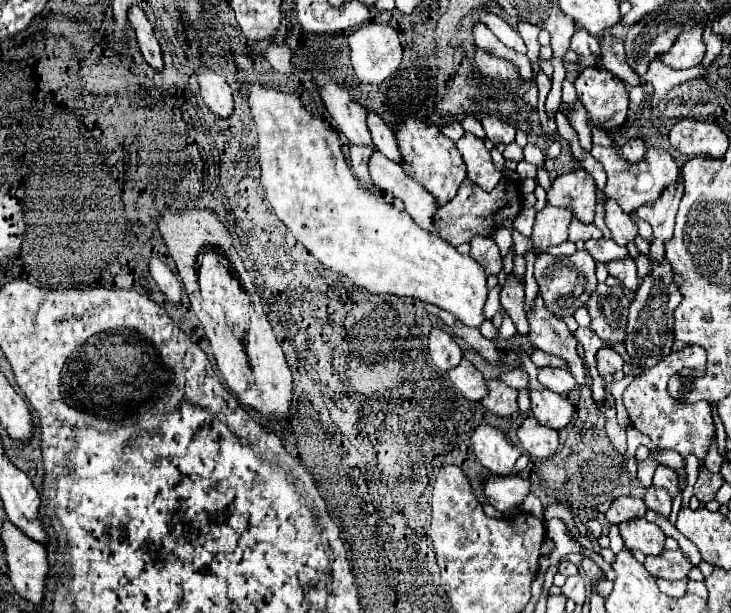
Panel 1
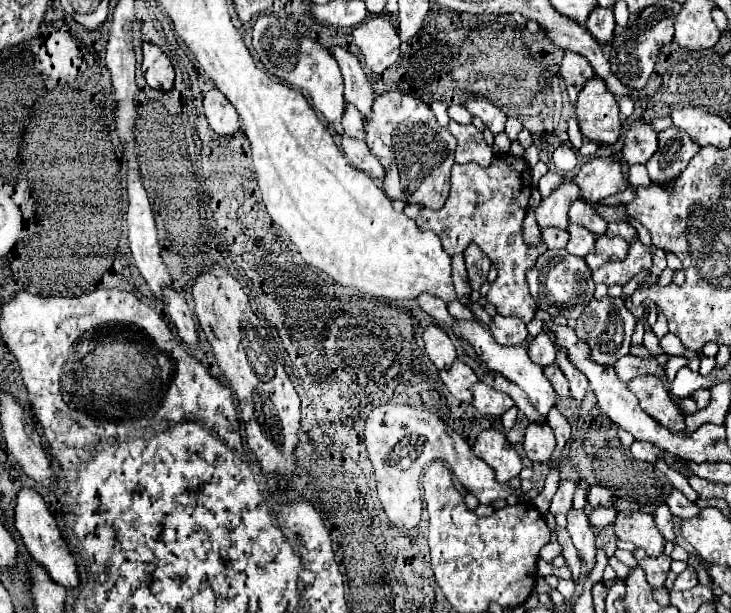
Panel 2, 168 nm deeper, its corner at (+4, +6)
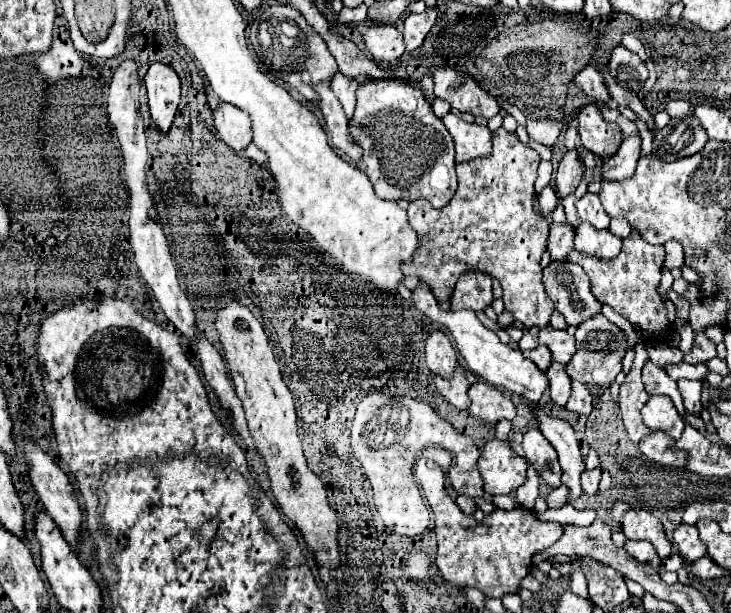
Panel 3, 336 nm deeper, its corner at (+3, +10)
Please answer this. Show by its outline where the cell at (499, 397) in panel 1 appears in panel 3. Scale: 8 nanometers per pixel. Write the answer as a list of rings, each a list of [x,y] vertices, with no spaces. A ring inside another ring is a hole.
[[[488,382],[472,384],[468,390],[468,396],[472,400],[468,410],[486,422],[494,424],[502,418],[512,420],[516,416],[516,408],[514,408],[510,396]]]

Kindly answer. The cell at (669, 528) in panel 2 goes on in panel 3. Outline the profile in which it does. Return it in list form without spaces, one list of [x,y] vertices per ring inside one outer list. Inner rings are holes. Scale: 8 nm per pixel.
[[[680,524],[674,532],[672,532],[672,544],[678,548],[678,552],[682,556],[686,556],[686,560],[698,560],[702,556],[706,556],[706,546],[700,542],[698,538],[698,530],[690,524]]]

